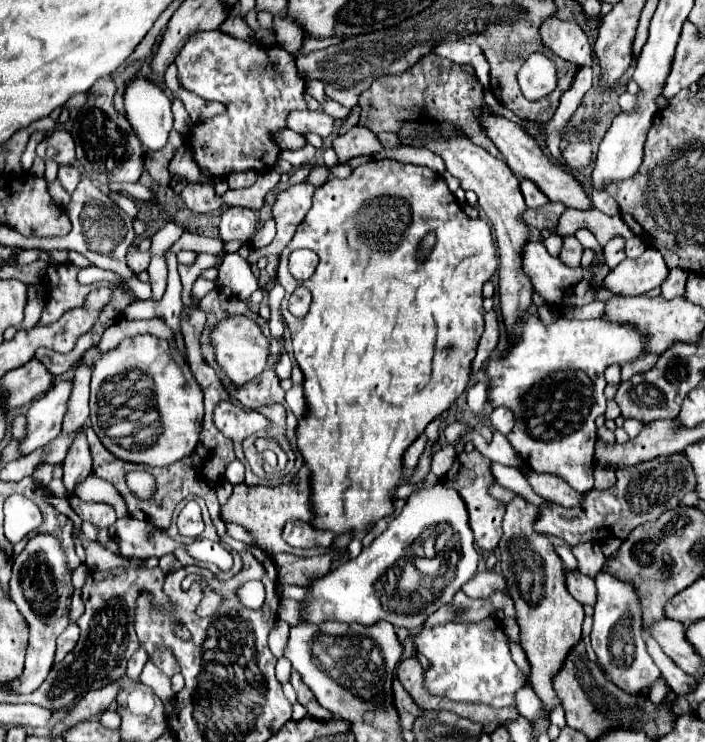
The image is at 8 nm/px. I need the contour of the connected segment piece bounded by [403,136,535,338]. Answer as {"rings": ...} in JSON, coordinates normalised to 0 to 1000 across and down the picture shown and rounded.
{"rings":[[[648,183],[643,189],[626,189],[626,186],[606,186],[597,191],[572,189],[572,194],[600,197],[600,199],[609,199],[617,208],[623,208],[628,213],[634,229],[654,243],[654,253],[671,256],[677,261],[679,278],[691,288],[694,302],[702,313],[705,340],[708,340],[708,415],[711,415],[719,453],[728,456],[730,445],[742,434],[742,423],[756,410],[753,402],[759,394],[750,372],[742,367],[742,334],[750,326],[750,305],[739,296],[748,278],[742,272],[736,240],[722,229],[722,224],[713,216],[699,213],[685,199],[677,199],[662,183]]]}

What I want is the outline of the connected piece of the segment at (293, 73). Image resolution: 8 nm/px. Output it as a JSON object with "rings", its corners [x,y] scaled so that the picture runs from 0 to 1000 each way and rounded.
{"rings":[[[299,40],[299,43],[274,46],[265,54],[265,59],[257,65],[248,86],[254,94],[254,113],[262,121],[271,121],[274,127],[291,135],[305,135],[322,143],[316,154],[294,159],[271,173],[268,194],[274,197],[274,218],[288,229],[296,229],[299,237],[308,240],[322,240],[333,232],[350,232],[350,229],[367,235],[387,229],[399,205],[396,194],[390,191],[390,181],[407,173],[407,156],[413,151],[435,148],[433,108],[421,97],[418,78],[393,59],[384,65],[373,65],[367,59],[356,59],[330,51],[325,46],[316,46],[313,40]]]}

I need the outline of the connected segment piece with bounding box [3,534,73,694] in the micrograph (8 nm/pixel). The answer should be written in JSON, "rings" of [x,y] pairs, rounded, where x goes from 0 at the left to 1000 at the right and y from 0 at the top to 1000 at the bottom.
{"rings":[[[67,720],[47,722],[38,730],[35,741],[18,757],[16,809],[24,814],[30,830],[35,833],[35,838],[41,844],[41,873],[38,873],[38,889],[35,889],[33,908],[27,914],[4,922],[10,933],[44,935],[67,914],[67,908],[75,898],[78,863],[98,841],[101,801],[104,801],[101,768],[92,760],[92,749],[87,744],[84,730]]]}

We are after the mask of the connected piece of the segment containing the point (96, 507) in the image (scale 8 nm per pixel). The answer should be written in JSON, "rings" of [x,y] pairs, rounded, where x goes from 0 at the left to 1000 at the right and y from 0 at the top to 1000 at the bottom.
{"rings":[[[101,674],[106,690],[112,693],[112,698],[132,704],[140,712],[155,712],[163,701],[163,685],[157,679],[135,679],[135,677],[115,677],[115,674]]]}

